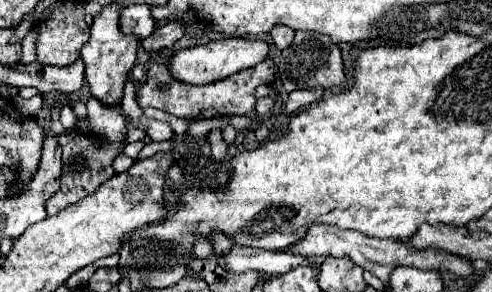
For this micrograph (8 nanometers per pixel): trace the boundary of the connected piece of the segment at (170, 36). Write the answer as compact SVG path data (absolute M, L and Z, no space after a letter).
M170 21L162 27L156 27L156 31L148 39L140 41L140 45L148 53L156 53L160 49L172 47L178 39L182 39L182 35L184 35L184 25L178 21Z

